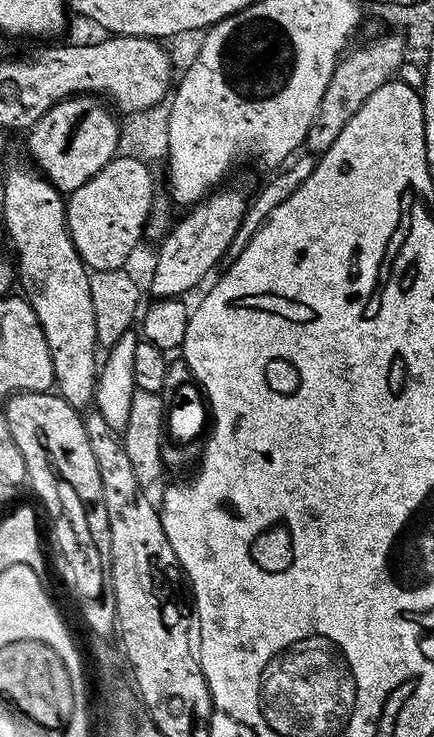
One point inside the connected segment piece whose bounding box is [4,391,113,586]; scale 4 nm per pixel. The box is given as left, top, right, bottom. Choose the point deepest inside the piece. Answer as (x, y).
(51, 433)

